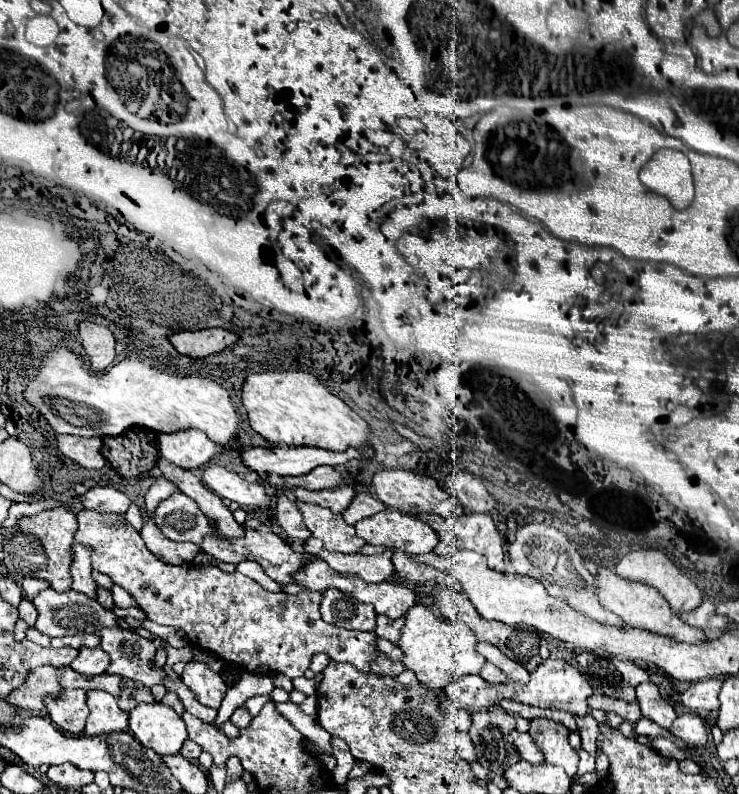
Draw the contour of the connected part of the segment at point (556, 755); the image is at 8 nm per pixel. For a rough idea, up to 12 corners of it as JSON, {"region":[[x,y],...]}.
{"region":[[532,719],[528,733],[546,763],[576,775],[578,753],[568,727],[552,719]]}

